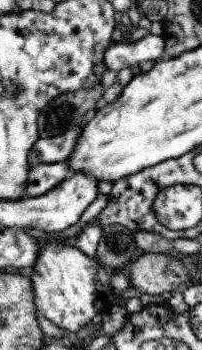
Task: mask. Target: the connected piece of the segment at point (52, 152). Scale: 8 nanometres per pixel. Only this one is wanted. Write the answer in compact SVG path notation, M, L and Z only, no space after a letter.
M81 124L56 137L39 137L30 150L28 164L34 167L40 163L50 164L66 161L72 155L72 150L82 128Z

